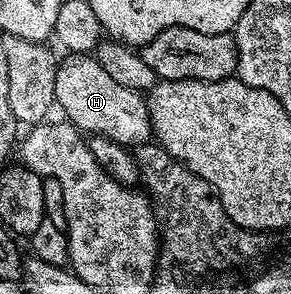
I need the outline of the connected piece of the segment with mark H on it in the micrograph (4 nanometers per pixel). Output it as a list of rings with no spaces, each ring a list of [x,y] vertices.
[[[67,54],[63,57],[58,61],[55,104],[67,115],[64,116],[66,123],[74,124],[84,134],[104,136],[129,149],[152,139],[151,115],[140,93],[125,90],[125,86],[109,78],[109,73],[95,61],[94,55]]]

